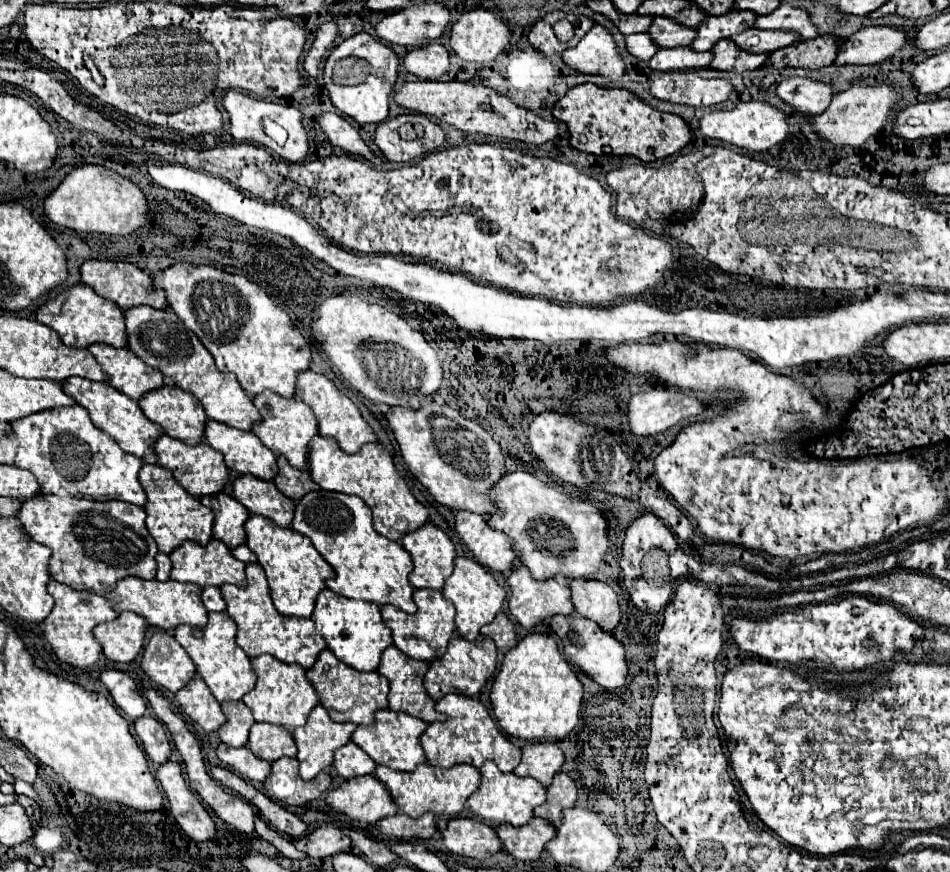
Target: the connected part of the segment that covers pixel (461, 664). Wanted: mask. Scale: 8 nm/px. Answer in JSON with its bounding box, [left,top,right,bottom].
[424,636,498,700]

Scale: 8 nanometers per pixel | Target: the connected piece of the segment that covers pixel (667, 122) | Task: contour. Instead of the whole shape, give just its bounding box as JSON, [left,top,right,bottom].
[554,84,692,162]

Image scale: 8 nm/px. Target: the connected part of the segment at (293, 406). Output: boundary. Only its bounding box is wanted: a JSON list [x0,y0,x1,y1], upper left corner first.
[252,390,318,470]

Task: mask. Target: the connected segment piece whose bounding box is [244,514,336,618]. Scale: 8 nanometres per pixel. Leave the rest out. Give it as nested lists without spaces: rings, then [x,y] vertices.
[[[250,516],[244,530],[248,536],[248,548],[258,556],[258,562],[266,572],[276,610],[284,616],[310,618],[316,596],[326,590],[326,580],[336,576],[334,568],[318,554],[310,538],[302,536],[292,528],[280,528],[264,516]]]

